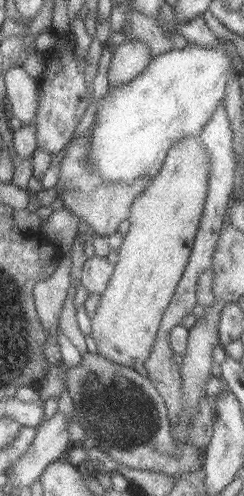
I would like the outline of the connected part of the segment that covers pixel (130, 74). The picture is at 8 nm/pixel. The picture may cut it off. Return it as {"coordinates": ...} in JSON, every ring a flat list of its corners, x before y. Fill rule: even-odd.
{"coordinates":[[139,38,119,39,106,71,109,85,122,85,134,80,151,60,148,47]]}

